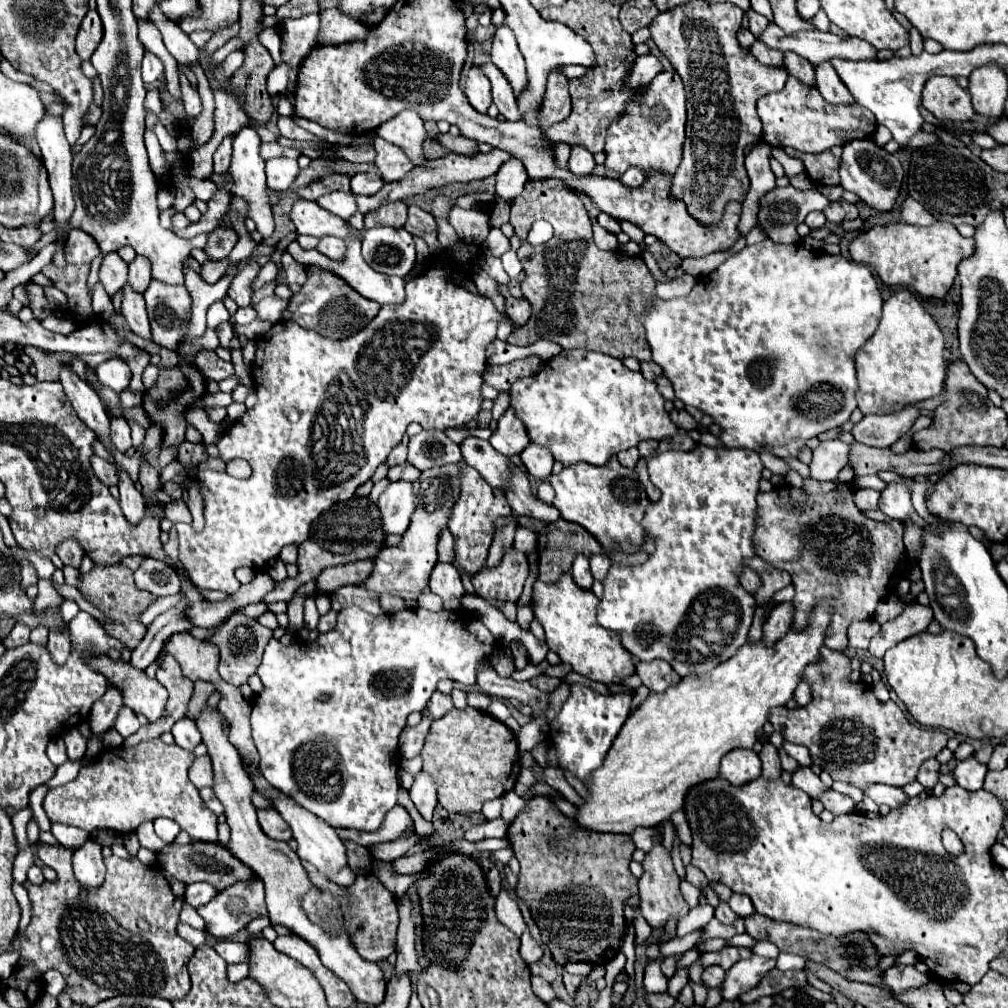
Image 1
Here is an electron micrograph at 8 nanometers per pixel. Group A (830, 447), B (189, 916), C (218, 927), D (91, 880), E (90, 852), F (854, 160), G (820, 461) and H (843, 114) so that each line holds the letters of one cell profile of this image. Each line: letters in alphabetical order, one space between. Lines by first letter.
A G
B
C
D E
F
H

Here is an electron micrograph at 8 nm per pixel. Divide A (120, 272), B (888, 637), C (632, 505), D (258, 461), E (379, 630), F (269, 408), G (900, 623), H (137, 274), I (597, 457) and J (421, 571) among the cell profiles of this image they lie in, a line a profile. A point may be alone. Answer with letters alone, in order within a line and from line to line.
A
B G
C
D F
E
H
I
J

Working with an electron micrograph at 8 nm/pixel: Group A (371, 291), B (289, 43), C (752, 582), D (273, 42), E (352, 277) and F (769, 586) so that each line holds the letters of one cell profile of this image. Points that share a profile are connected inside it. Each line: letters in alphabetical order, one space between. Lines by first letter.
A E
B
C
D
F

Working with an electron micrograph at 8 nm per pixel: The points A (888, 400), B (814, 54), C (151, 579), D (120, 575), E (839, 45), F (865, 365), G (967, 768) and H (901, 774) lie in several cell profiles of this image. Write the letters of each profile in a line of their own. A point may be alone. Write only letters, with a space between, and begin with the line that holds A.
A F
B E
C
D
G
H

